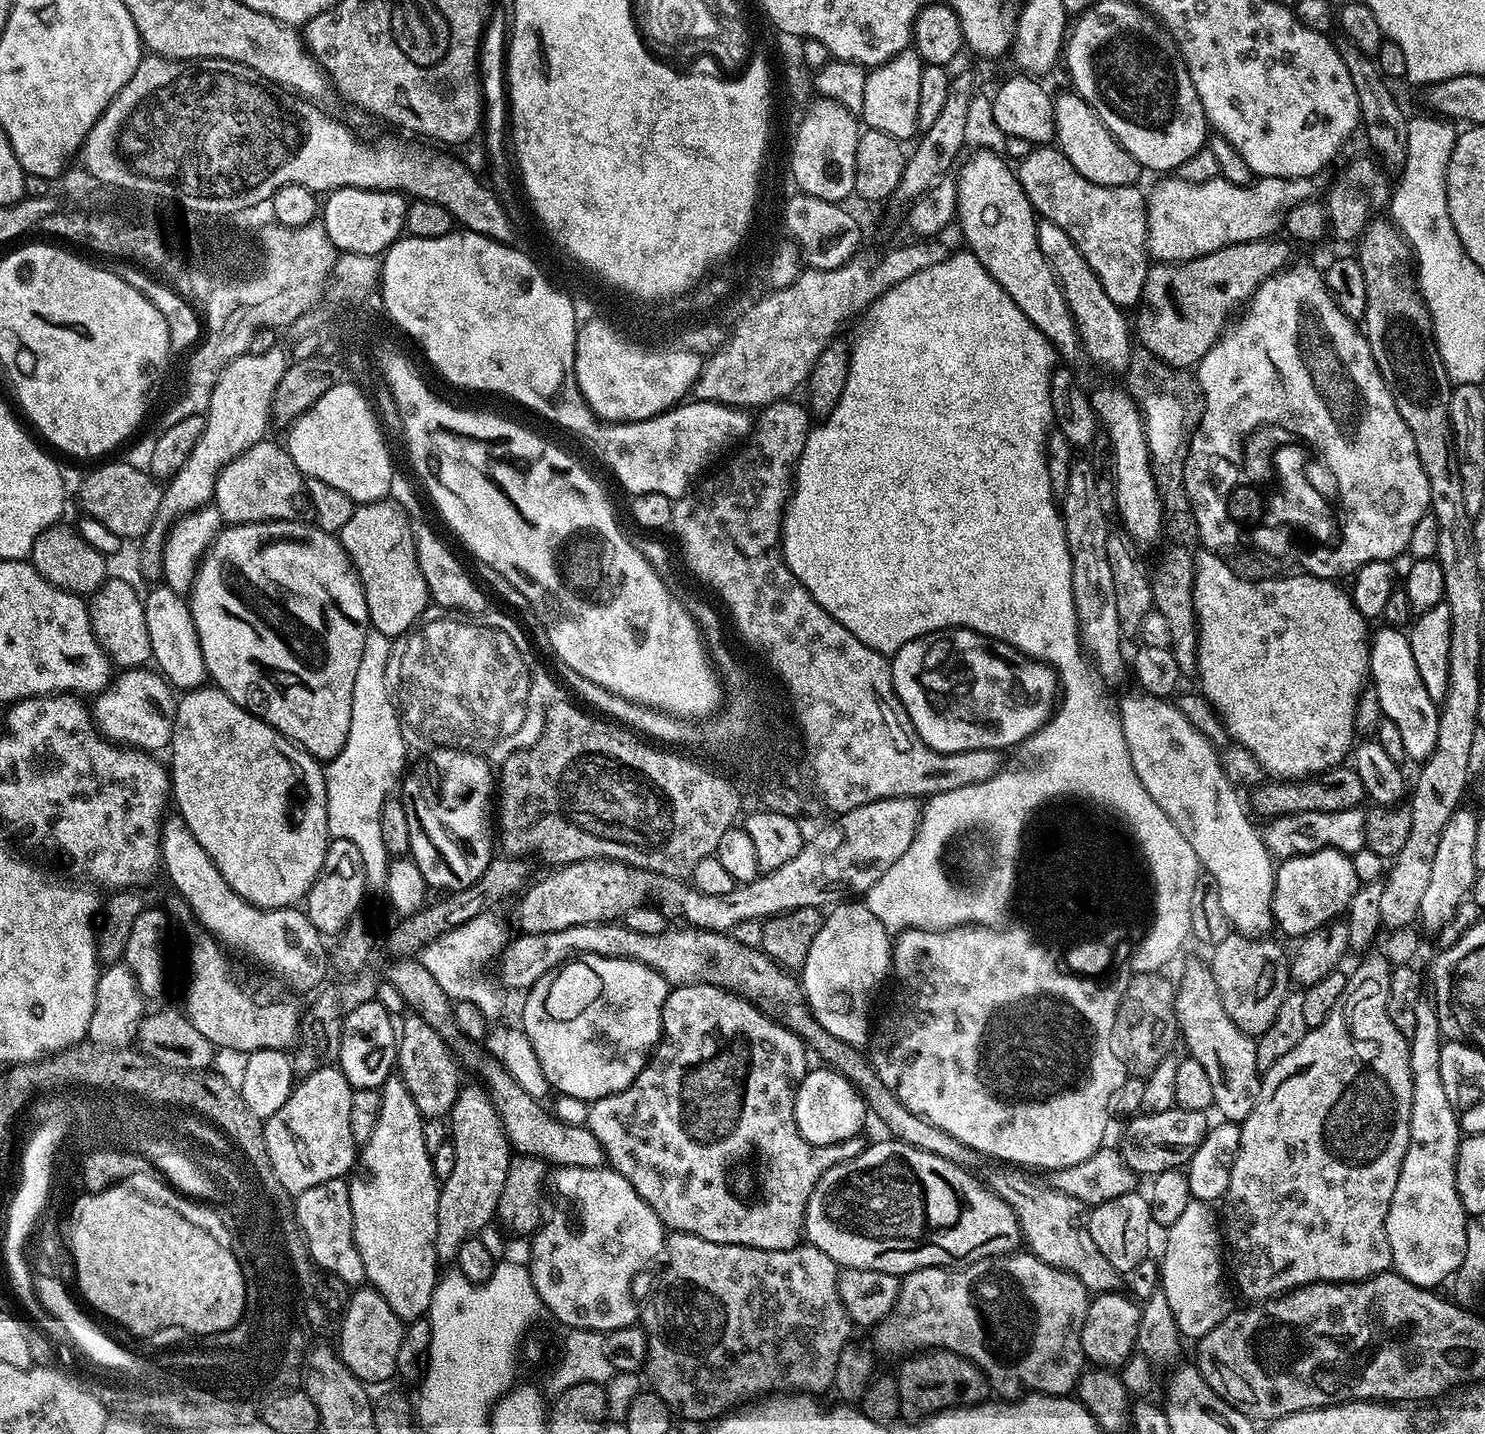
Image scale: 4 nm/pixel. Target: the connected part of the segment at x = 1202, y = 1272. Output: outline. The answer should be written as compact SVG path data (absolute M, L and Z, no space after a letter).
M1191 1200L1186 1210L1182 1210L1178 1222L1167 1228L1164 1257L1159 1257L1158 1260L1160 1287L1173 1311L1174 1321L1181 1330L1213 1328L1230 1311L1228 1296L1224 1293L1224 1264L1220 1261L1219 1244L1222 1244L1222 1232L1218 1227L1217 1213L1215 1216L1212 1208L1211 1203Z

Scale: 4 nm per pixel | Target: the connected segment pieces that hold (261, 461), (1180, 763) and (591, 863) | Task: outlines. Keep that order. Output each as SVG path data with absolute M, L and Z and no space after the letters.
M265 438L238 454L238 458L218 474L214 507L228 526L257 524L263 520L294 520L306 508L305 479L294 458L290 458L287 447Z
M1140 692L1134 694L1121 702L1118 715L1121 719L1120 733L1126 738L1135 774L1147 793L1154 798L1154 802L1161 806L1163 812L1178 826L1179 832L1190 843L1203 871L1218 883L1222 910L1226 913L1229 925L1239 935L1257 938L1267 935L1267 931L1269 928L1271 930L1274 924L1272 900L1276 866L1259 829L1254 828L1244 812L1237 787L1226 778L1217 749L1186 721L1185 715L1175 703L1159 696Z
M895 796L885 800L875 800L858 806L849 812L839 813L833 824L828 824L816 837L805 839L802 850L790 858L778 870L766 872L756 877L749 884L741 884L730 894L702 894L697 888L689 886L683 879L675 876L659 876L657 872L647 872L641 868L632 868L621 864L619 860L583 860L557 867L549 876L544 876L532 889L519 897L521 933L546 934L550 930L566 930L566 926L597 924L603 920L619 921L627 912L635 908L655 906L669 918L684 916L685 925L710 930L711 932L731 933L738 923L744 920L763 921L779 912L789 912L795 908L819 908L835 905L845 898L863 897L906 854L906 846L914 842L914 834L920 825L922 804L914 796Z

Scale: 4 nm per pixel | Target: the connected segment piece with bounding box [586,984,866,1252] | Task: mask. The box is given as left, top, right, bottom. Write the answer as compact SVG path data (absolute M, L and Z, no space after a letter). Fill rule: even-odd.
M682 984L673 987L668 993L662 1010L660 1043L656 1045L646 1067L638 1074L638 1078L634 1078L634 1082L626 1090L615 1092L601 1100L591 1101L586 1126L594 1134L594 1138L598 1138L604 1151L605 1161L618 1174L622 1174L622 1178L626 1178L630 1186L634 1186L634 1190L646 1201L650 1210L658 1214L665 1229L694 1234L698 1238L706 1238L706 1242L785 1252L801 1243L806 1208L822 1174L835 1164L841 1164L850 1158L858 1158L858 1154L862 1154L866 1147L863 1135L843 1140L841 1144L827 1144L826 1146L811 1144L806 1142L806 1138L802 1138L794 1118L794 1102L796 1101L796 1088L810 1070L807 1055L809 1056L806 1045L799 1036L794 1035L783 1024L773 1020L771 1015L761 1012L750 1001L737 996L735 992L727 992L725 988L719 988L713 984ZM751 1172L752 1184L756 1187L756 1197L753 1200L747 1200L744 1197L744 1184L740 1179L750 1175Z

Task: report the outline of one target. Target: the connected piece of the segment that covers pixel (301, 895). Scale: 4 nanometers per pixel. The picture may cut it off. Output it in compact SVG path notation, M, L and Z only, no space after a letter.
M201 686L185 691L179 697L176 706L176 718L172 721L172 764L170 763L170 796L174 801L175 811L184 820L184 825L194 834L198 846L210 854L210 858L218 866L222 878L248 904L255 908L291 908L299 905L307 897L314 886L318 874L322 870L322 862L328 849L328 815L326 814L326 782L321 761L315 760L303 748L292 743L277 728L272 728L264 720L259 720L253 712L238 706L215 686Z

